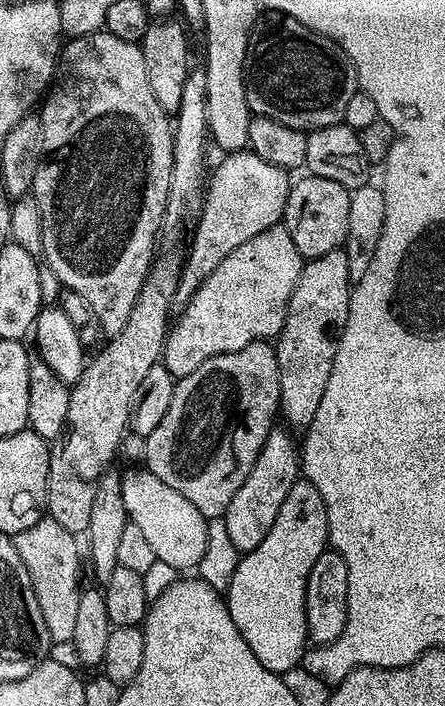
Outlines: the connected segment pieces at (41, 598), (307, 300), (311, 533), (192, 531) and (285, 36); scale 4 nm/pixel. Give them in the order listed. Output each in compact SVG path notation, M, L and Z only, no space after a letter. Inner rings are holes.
M42 516L30 527L13 535L12 541L19 557L30 574L31 586L42 612L43 624L47 637L52 644L71 643L74 636L75 617L78 615L80 601L76 566L70 562L71 533L67 532L56 520Z
M343 247L319 253L301 267L284 314L284 325L274 344L280 371L278 412L289 424L289 429L307 430L314 414L318 414L322 394L326 394L326 382L330 382L336 342L348 317L349 295L350 281Z
M307 482L293 483L290 494L286 494L286 502L282 502L282 510L278 510L278 518L274 518L274 526L262 538L262 542L252 552L241 555L236 563L234 578L226 590L228 613L234 626L242 634L246 646L258 658L258 662L273 674L285 674L292 667L301 663L309 639L308 623L304 599L306 598L306 582L314 562L326 551L328 538L328 519L326 518L326 502L322 494L313 484Z
M132 468L120 476L120 497L128 511L128 520L142 530L156 559L166 562L166 566L177 570L199 569L208 545L208 520L178 490L166 486L153 472L140 468Z
M292 16L272 18L269 24L262 24L255 29L248 46L248 57L244 60L251 92L248 106L255 115L279 120L282 116L280 104L339 109L354 98L358 90L356 70L333 37L307 28Z

